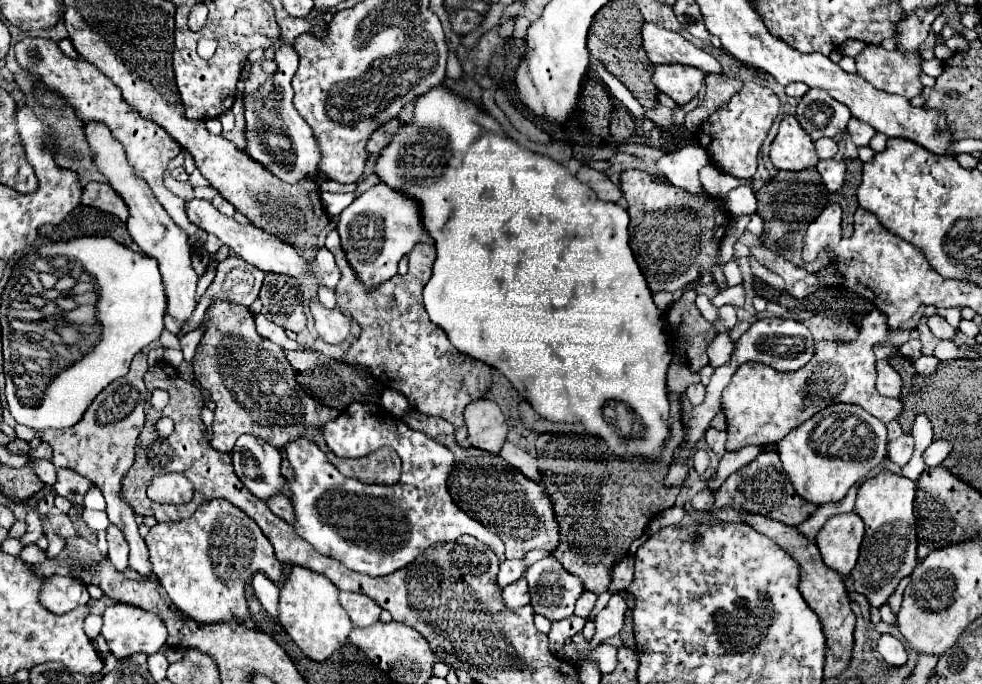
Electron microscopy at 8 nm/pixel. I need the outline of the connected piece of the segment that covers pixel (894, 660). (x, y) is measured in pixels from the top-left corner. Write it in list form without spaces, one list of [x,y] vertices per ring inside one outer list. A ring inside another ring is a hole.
[[[881,634],[879,642],[877,642],[877,652],[879,656],[889,662],[891,666],[901,666],[907,662],[907,652],[903,642],[899,642],[895,636],[891,634]]]

